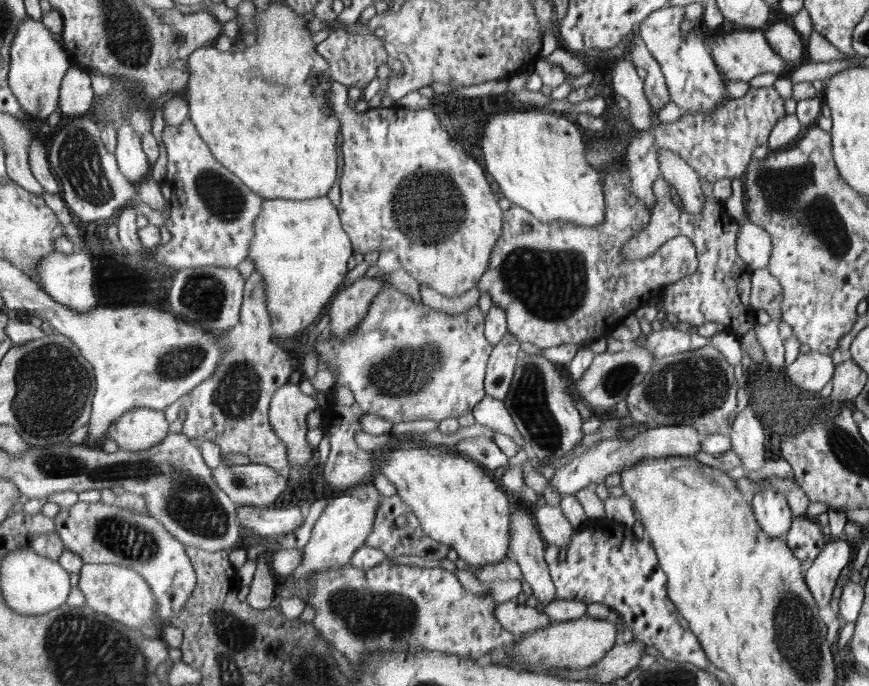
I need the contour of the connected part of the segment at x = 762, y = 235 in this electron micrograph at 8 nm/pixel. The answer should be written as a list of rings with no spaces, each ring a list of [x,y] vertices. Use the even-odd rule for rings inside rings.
[[[749,221],[740,224],[741,231],[737,238],[737,254],[754,270],[768,269],[773,250],[773,243],[768,232]]]

